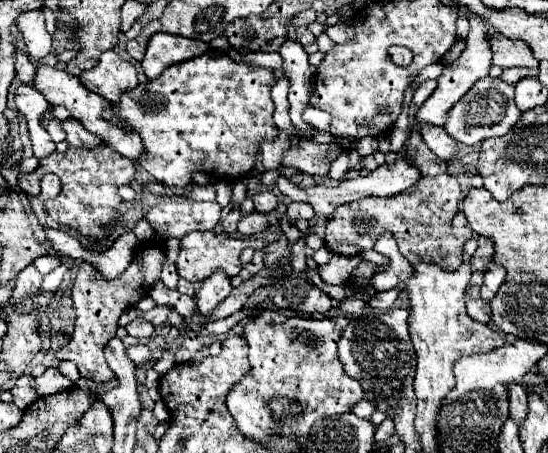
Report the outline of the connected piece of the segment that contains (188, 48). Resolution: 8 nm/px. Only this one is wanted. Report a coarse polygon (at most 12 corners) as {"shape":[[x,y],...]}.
{"shape":[[155,34],[141,62],[149,80],[167,66],[209,50],[209,44]]}

